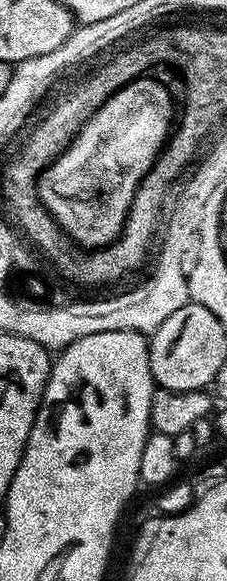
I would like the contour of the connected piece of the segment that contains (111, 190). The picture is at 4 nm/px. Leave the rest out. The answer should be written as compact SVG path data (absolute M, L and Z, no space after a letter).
M123 82L117 89L90 119L81 123L82 131L75 136L74 143L66 151L61 151L53 165L43 169L38 178L38 198L47 213L67 238L88 251L109 246L120 238L137 188L158 161L176 118L176 108L169 102L164 84Z

